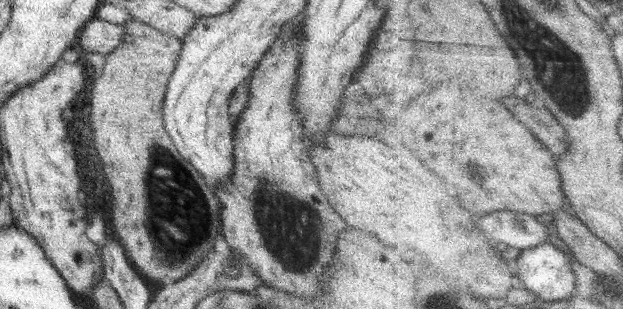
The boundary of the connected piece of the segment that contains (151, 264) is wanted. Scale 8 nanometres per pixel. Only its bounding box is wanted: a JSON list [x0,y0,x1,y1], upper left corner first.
[90,20,222,285]

